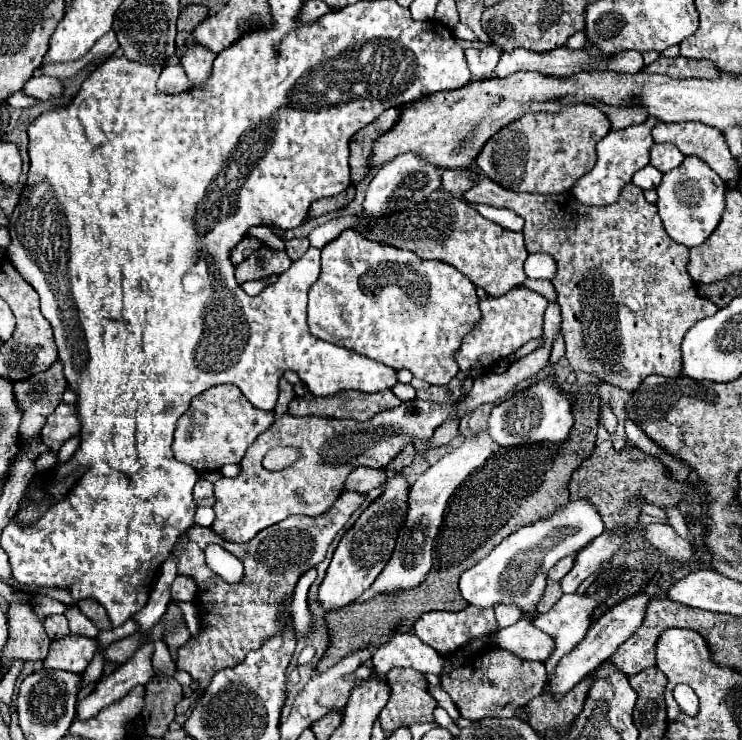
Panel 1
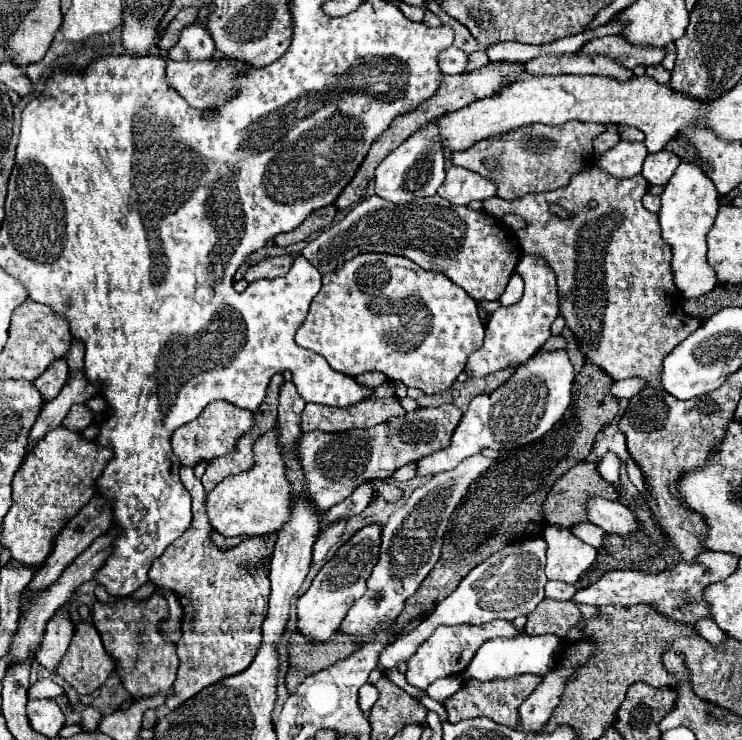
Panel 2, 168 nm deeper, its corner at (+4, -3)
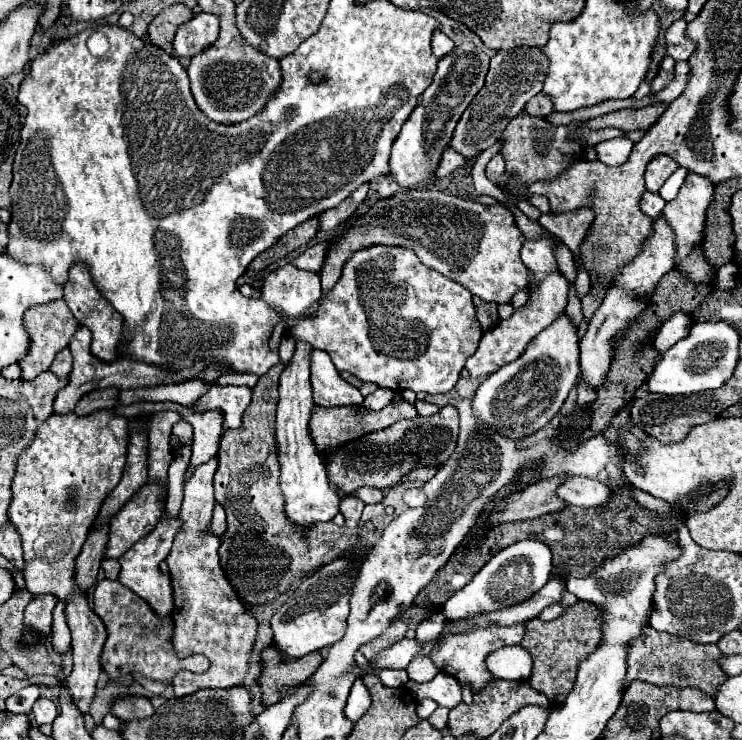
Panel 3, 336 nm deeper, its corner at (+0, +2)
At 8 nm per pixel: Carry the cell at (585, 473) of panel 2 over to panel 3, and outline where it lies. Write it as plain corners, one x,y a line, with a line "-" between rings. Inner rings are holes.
566,476
540,480
540,482
534,482
532,486
524,488
522,492
512,494
512,498
506,500
504,510
492,512
492,516
488,516
488,524
496,526
496,524
538,518
548,512
560,512
566,504
556,496
556,488
564,480
566,480

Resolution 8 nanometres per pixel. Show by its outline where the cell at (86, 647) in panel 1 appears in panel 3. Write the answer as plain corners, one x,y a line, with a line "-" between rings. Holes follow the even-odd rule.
114,408
92,412
88,416
78,416
74,412
70,414
52,414
44,424
38,426
36,438
32,444
18,456
16,476
12,480
12,500
10,500
10,522
16,526
18,534
22,536
22,550
24,550
24,578
26,578
26,590
32,594
52,594
60,602
64,602
64,614
66,624
72,632
72,652
74,652
74,664
76,670
64,678
64,684
68,686
68,692
72,696
74,706
88,714
90,702
96,692
96,680
100,674
100,654
104,640
108,636
104,622
96,612
90,610
86,594
76,586
74,572
76,572
76,558
82,550
82,544
88,538
88,532
94,524
94,516
98,516
98,508
102,506
102,500
118,486
122,478
122,468
126,464
126,448
128,448
128,418
116,414

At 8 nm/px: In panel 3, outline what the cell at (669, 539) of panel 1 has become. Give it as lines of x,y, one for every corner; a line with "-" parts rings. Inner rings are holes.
568,476
566,482
562,482
560,488
556,488
556,494
568,506
592,508
608,502
610,488
588,476

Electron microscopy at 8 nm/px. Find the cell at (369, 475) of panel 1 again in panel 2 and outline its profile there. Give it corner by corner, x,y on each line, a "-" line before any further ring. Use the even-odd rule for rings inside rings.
374,479
374,495
384,497
386,501
398,501
402,497
402,491
384,479

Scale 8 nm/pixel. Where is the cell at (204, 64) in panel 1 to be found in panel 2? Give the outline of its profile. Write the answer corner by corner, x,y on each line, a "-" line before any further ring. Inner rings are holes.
190,25
182,31
180,41
168,51
168,57
174,61
206,61
214,57
214,41
204,25

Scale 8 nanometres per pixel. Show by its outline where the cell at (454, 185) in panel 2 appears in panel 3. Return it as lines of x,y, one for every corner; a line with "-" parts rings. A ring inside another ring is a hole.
496,154
496,156
488,162
488,166
486,166
486,176
488,176
492,182
496,182
502,172
504,172
504,158
502,158
502,154

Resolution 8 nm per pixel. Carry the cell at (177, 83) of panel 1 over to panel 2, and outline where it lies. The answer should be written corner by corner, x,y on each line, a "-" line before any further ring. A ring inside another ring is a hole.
168,61
166,81
196,109
210,109
230,99
234,85
234,67
216,67
208,61

